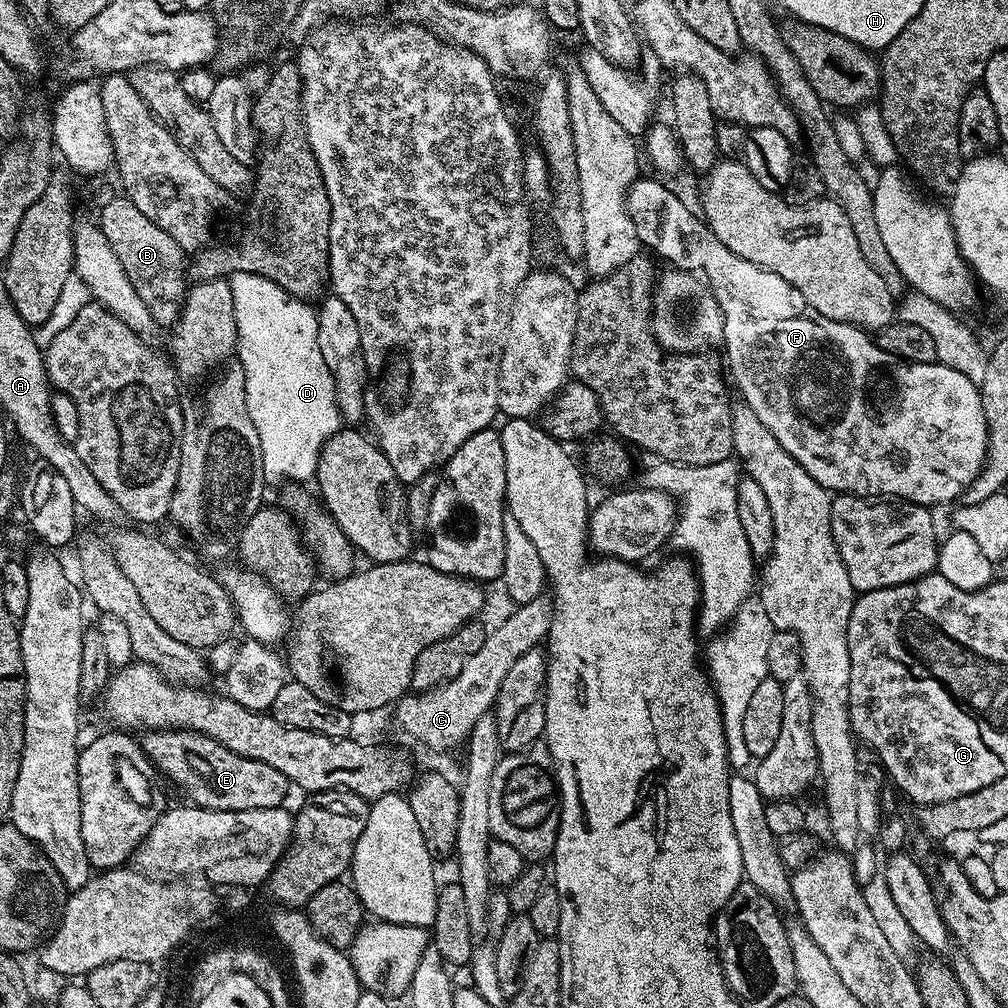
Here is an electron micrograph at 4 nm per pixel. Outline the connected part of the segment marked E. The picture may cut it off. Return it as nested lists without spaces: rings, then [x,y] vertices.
[[[148,730],[143,733],[142,747],[153,769],[169,776],[197,808],[210,810],[262,810],[285,803],[290,782],[282,770],[266,766],[254,758],[242,758],[214,738],[187,730]]]

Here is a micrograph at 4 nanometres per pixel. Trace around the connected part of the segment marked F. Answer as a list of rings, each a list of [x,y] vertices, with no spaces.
[[[639,178],[635,180],[634,183],[628,188],[627,203],[629,216],[634,222],[634,227],[637,231],[638,238],[640,239],[641,245],[643,245],[645,249],[649,248],[649,250],[647,249],[649,253],[657,252],[662,259],[669,260],[667,263],[671,265],[671,267],[681,270],[699,270],[702,273],[703,279],[706,281],[708,287],[712,289],[714,298],[722,310],[722,318],[724,319],[724,342],[722,345],[722,351],[728,355],[728,368],[730,371],[732,371],[733,380],[731,380],[731,383],[734,385],[734,388],[734,383],[736,383],[736,388],[738,391],[740,391],[739,399],[743,401],[743,403],[748,404],[750,406],[750,410],[754,410],[754,414],[758,414],[758,419],[762,421],[762,426],[766,426],[766,430],[770,430],[770,434],[774,434],[774,438],[778,438],[778,442],[782,442],[784,449],[787,450],[789,454],[792,455],[792,457],[794,457],[795,460],[798,461],[799,464],[804,467],[804,469],[806,469],[811,476],[814,477],[814,479],[816,479],[824,488],[831,490],[833,493],[851,494],[853,496],[862,496],[865,498],[895,498],[897,500],[906,500],[909,504],[922,504],[925,506],[933,506],[932,504],[948,504],[951,502],[951,500],[959,501],[961,497],[963,497],[964,491],[971,486],[971,484],[974,482],[974,478],[984,468],[984,459],[988,457],[988,427],[986,426],[986,414],[982,410],[982,398],[980,397],[980,389],[977,384],[970,381],[969,378],[966,378],[966,375],[959,373],[958,370],[951,369],[947,362],[937,362],[934,364],[909,364],[907,362],[896,362],[893,363],[894,366],[892,368],[892,404],[894,407],[896,407],[896,409],[894,409],[893,412],[886,413],[885,416],[880,416],[879,406],[872,401],[872,399],[874,399],[876,396],[875,390],[872,388],[867,388],[867,386],[864,384],[860,384],[856,389],[852,389],[852,368],[848,364],[840,364],[840,352],[838,349],[836,349],[836,344],[864,344],[867,342],[867,340],[869,343],[869,333],[864,330],[858,330],[857,325],[843,324],[842,322],[831,320],[822,314],[818,314],[817,312],[809,310],[806,298],[797,290],[797,288],[795,288],[793,284],[786,282],[786,278],[782,278],[776,272],[773,272],[771,267],[750,262],[739,251],[731,252],[731,250],[728,249],[727,246],[724,245],[723,242],[720,241],[719,238],[716,237],[715,234],[712,233],[711,230],[708,229],[707,226],[704,225],[703,222],[691,212],[690,209],[688,209],[687,202],[684,201],[682,197],[675,196],[675,194],[663,184],[665,181],[663,179],[660,180],[645,180],[645,178]]]

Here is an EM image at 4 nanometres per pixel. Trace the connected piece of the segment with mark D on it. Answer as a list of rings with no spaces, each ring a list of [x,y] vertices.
[[[236,272],[230,277],[232,293],[234,294],[234,318],[236,319],[236,351],[240,358],[240,365],[244,371],[244,381],[246,382],[246,406],[250,418],[254,422],[254,430],[258,430],[260,439],[260,465],[264,468],[264,478],[269,485],[285,482],[308,482],[316,475],[318,458],[322,446],[332,437],[335,432],[339,432],[342,427],[342,417],[340,407],[336,401],[336,387],[330,366],[326,366],[326,358],[322,358],[322,350],[318,350],[318,322],[316,321],[317,309],[311,303],[294,298],[282,290],[270,278],[262,278],[258,274],[249,272]]]

